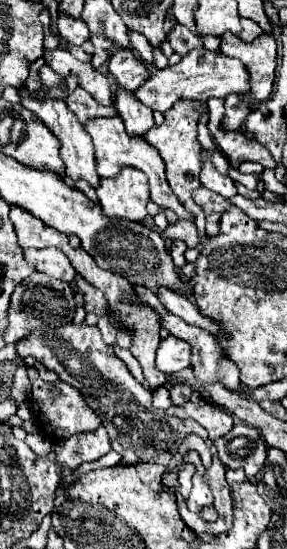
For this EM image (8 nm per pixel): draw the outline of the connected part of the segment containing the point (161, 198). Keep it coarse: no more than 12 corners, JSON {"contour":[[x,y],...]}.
{"contour":[[124,121],[84,123],[96,173],[136,167],[148,175],[154,203],[192,221],[166,183],[164,161],[144,139],[128,139]]}

